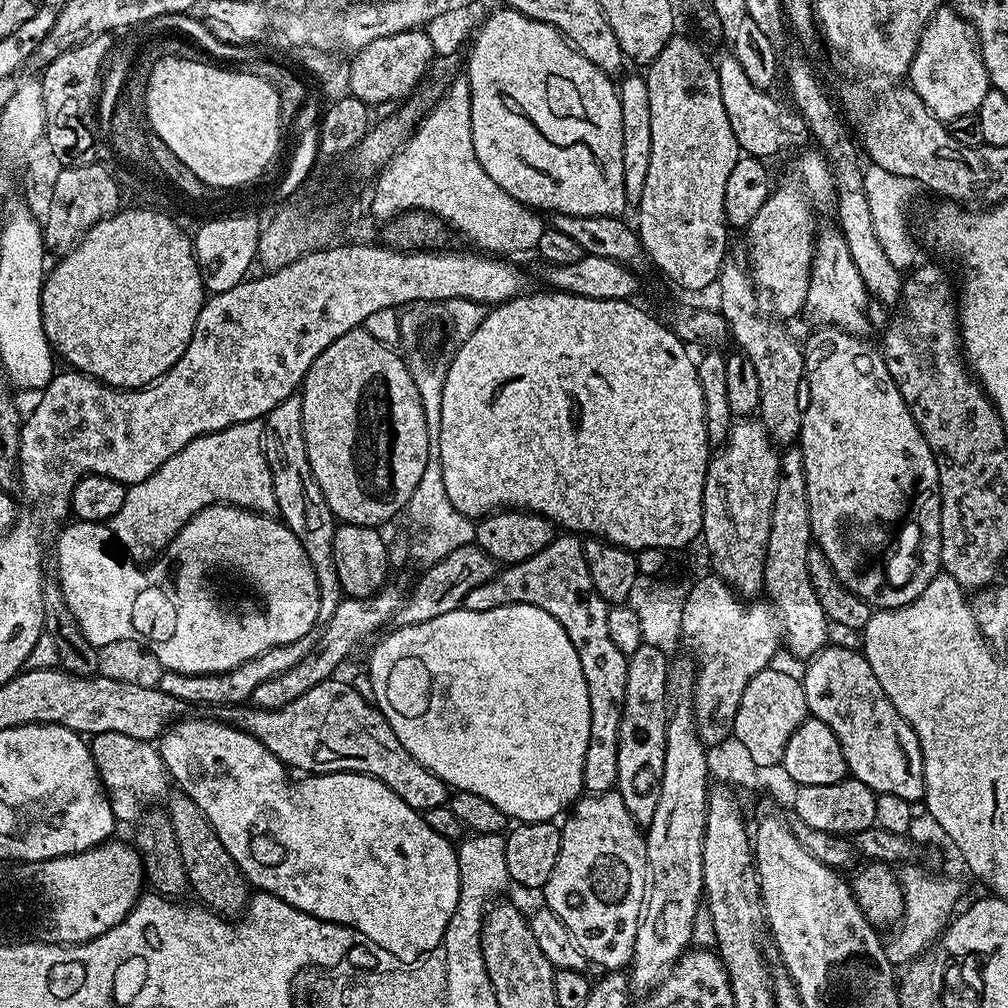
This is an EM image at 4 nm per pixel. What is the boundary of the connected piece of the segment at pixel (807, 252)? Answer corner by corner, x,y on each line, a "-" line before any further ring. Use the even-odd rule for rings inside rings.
819,151
804,152
793,162
788,177
769,191
766,202
762,202
762,210
758,210
754,222
748,224
746,263
757,289
772,295
771,311
781,321
788,322
791,316
805,311
806,290
810,286
812,273
812,253
816,250
818,231
815,208
823,204
831,205
835,195
836,187
827,160

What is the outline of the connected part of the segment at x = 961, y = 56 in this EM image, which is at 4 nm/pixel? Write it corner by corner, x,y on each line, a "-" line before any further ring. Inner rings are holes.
951,6
939,8
938,11
926,22
922,30
922,38
918,42
918,50
914,54
912,64
908,67
907,83
926,102
930,114
934,114
945,122
954,118
962,118
962,114
974,114
978,106
982,106
982,98
986,98
990,87
988,71
980,53
980,46
972,25
964,20
960,13

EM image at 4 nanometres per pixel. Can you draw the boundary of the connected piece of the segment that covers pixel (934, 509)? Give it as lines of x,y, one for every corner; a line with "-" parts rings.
820,326
820,327
817,327
817,328
816,328
816,329
815,329
815,330
816,330
816,331
817,331
817,332
816,332
816,333
814,333
814,334
813,334
813,336
812,336
812,337
810,337
810,338
809,338
809,340
808,340
808,341
806,341
806,342
805,342
805,341
803,341
803,344
802,344
802,351
803,351
803,354
804,354
804,379
805,379
805,381
806,381
806,403
805,403
805,404
804,404
804,405
803,405
803,409
804,409
804,417
803,417
803,418
802,418
802,426
801,426
801,427
800,427
800,438
799,438
799,441
798,441
798,447
800,447
800,449
801,449
801,450
802,450
802,458
803,458
803,459
804,459
804,465
805,465
805,466
806,466
806,494
807,494
807,495
808,495
808,501
809,501
809,502
810,502
810,530
811,530
811,531
812,531
812,539
813,539
813,541
814,541
814,544
815,544
815,547
818,547
818,548
820,548
820,549
821,549
821,550
822,550
822,554
826,554
826,562
830,562
830,566
831,566
831,567
832,567
832,569
833,569
833,570
834,570
834,574
835,574
835,575
836,575
836,576
837,576
837,578
838,578
838,579
840,579
840,581
842,581
842,583
844,583
844,584
845,584
845,586
847,586
847,588
849,588
849,590
850,590
850,591
851,591
851,592
853,592
853,593
854,593
854,594
858,594
858,598
862,598
862,599
863,599
863,600
865,600
865,602
867,602
867,604
870,604
870,605
872,605
872,607
873,607
873,609
876,609
876,610
879,610
879,609
882,609
882,608
901,608
901,607
902,607
902,606
906,606
906,605
907,605
907,604
909,604
909,603
910,603
910,602
914,602
914,598
918,598
918,597
919,597
919,596
920,596
920,595
921,595
921,594
922,594
922,590
926,590
926,586
930,586
930,582
931,582
931,581
932,581
932,579
933,579
933,578
935,578
935,576
936,576
936,575
938,575
938,573
939,573
939,572
940,572
940,571
941,571
941,567
940,567
940,483
939,483
939,482
938,482
938,466
937,466
937,465
936,465
936,463
935,463
935,462
934,462
934,454
933,454
933,453
932,453
932,451
931,451
931,450
930,450
930,446
929,446
929,445
928,445
928,443
927,443
927,442
926,442
926,438
925,438
925,437
924,437
924,435
922,435
922,434
921,434
921,432
920,432
920,431
919,431
919,430
918,430
918,426
917,426
917,425
916,425
916,423
915,423
915,422
914,422
914,418
913,418
913,417
912,417
912,415
911,415
911,414
910,414
910,410
909,410
909,409
908,409
908,407
907,407
907,406
906,406
906,402
905,402
905,401
904,401
904,399
903,399
903,398
902,398
902,394
901,394
901,393
900,393
900,391
899,391
899,390
898,390
898,386
894,386
894,378
890,378
890,370
886,370
886,362
885,362
885,361
884,361
884,357
883,357
883,355
881,355
881,353
880,353
880,352
879,352
879,351
877,351
877,349
876,349
876,352
875,352
875,350
874,350
874,349
872,349
872,348
871,348
871,346
870,346
870,345
868,345
868,344
867,344
867,342
866,342
866,341
864,341
864,340
860,340
860,339
864,339
864,338
861,338
861,337
860,337
860,336
859,336
859,335
856,335
856,334
853,334
853,333
851,333
851,332
844,332
844,331
842,331
842,329
840,329
840,328
833,328
833,327
831,327
831,326

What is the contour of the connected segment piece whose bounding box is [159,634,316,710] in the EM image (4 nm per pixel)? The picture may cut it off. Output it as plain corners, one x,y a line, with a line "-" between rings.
309,634
298,638
298,642
293,644
274,646
270,650
242,662
242,666
236,666
234,670
214,674
178,674
163,671
159,687
166,694
178,698
186,706
209,704
213,710
244,706
251,701
254,690
258,690
258,686
262,686
262,682
270,682
270,678
278,678
278,674
286,674
286,670
298,666
298,662
302,662
302,658
306,658
306,654
310,654
310,650
315,644
316,636

